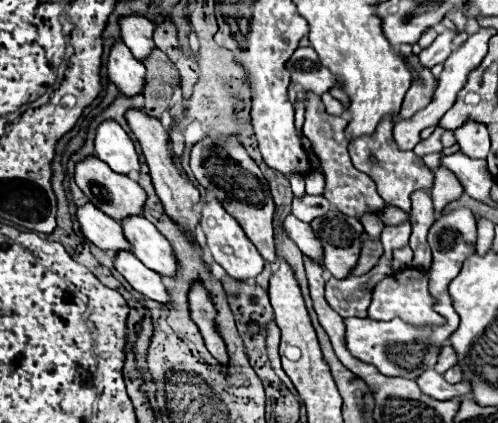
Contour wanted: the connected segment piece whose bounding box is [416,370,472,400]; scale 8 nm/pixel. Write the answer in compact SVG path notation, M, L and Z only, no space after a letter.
M436 370L424 372L416 382L424 394L436 400L448 400L454 396L466 396L472 392L472 386L466 380L462 380L460 384L448 384Z

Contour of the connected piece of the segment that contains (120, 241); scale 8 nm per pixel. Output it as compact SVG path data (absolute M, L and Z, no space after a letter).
M92 204L78 208L78 222L80 222L82 234L98 248L112 250L114 254L122 250L132 250L128 240L124 240L122 226L110 216L104 216L104 212L94 208Z

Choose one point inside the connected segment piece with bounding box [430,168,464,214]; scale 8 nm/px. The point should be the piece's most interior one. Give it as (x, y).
(446, 188)

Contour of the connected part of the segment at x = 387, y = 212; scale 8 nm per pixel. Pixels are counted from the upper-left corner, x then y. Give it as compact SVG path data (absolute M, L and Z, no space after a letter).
M386 204L386 206L382 208L382 212L378 214L378 218L380 218L382 222L386 222L386 226L394 226L394 224L402 224L402 222L406 220L406 214L404 214L400 208Z

